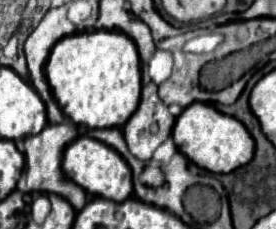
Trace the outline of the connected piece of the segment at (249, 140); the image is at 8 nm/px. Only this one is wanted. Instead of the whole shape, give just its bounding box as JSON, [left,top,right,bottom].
[173,102,255,172]

